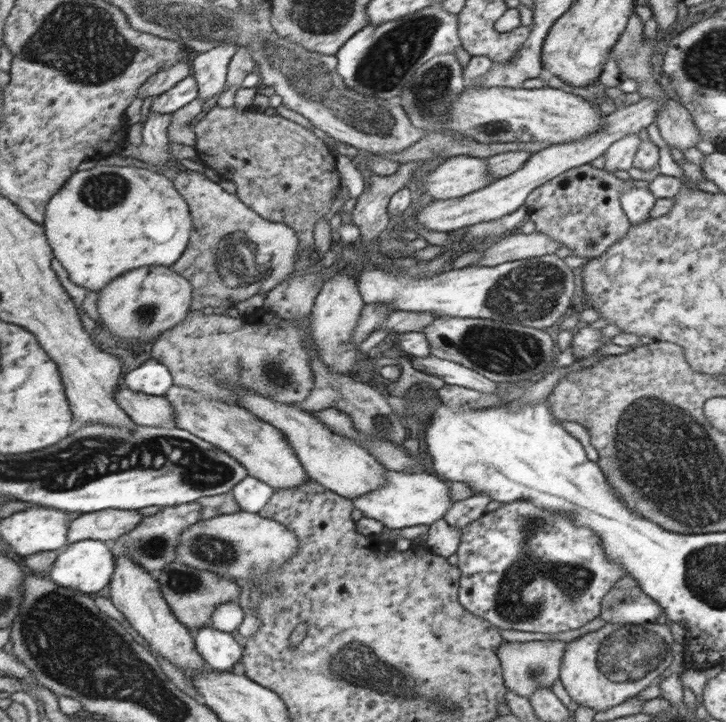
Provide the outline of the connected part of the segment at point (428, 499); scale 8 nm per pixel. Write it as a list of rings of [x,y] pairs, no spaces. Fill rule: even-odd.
[[[384,468],[385,483],[367,495],[353,499],[355,508],[363,517],[379,521],[383,528],[405,528],[417,525],[431,525],[444,519],[453,501],[449,494],[449,485],[437,478],[430,471],[411,474],[389,471]]]

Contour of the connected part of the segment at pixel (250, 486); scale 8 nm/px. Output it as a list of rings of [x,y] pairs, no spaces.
[[[247,475],[233,486],[231,493],[240,511],[259,513],[269,500],[272,489],[269,485]]]

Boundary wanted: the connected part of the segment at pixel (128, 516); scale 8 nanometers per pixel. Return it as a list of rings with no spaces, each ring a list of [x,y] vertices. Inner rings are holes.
[[[108,509],[76,515],[68,532],[68,542],[102,540],[110,543],[139,526],[143,520],[145,517],[135,510]]]

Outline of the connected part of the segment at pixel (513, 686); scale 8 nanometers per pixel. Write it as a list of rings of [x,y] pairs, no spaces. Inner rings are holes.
[[[543,640],[531,642],[504,641],[499,648],[499,658],[503,665],[504,683],[511,692],[523,698],[536,694],[540,688],[550,688],[557,680],[559,666],[563,662],[568,642]]]

